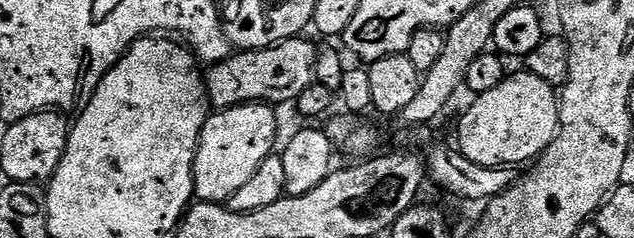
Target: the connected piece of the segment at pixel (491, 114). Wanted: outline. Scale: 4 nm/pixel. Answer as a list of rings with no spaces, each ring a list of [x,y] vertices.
[[[520,69],[517,75],[509,74],[494,89],[475,96],[473,103],[464,111],[456,135],[460,138],[458,149],[470,161],[487,167],[506,167],[527,164],[539,157],[553,140],[560,129],[560,101],[558,91],[553,84],[542,81],[542,77],[532,75],[527,69]]]

